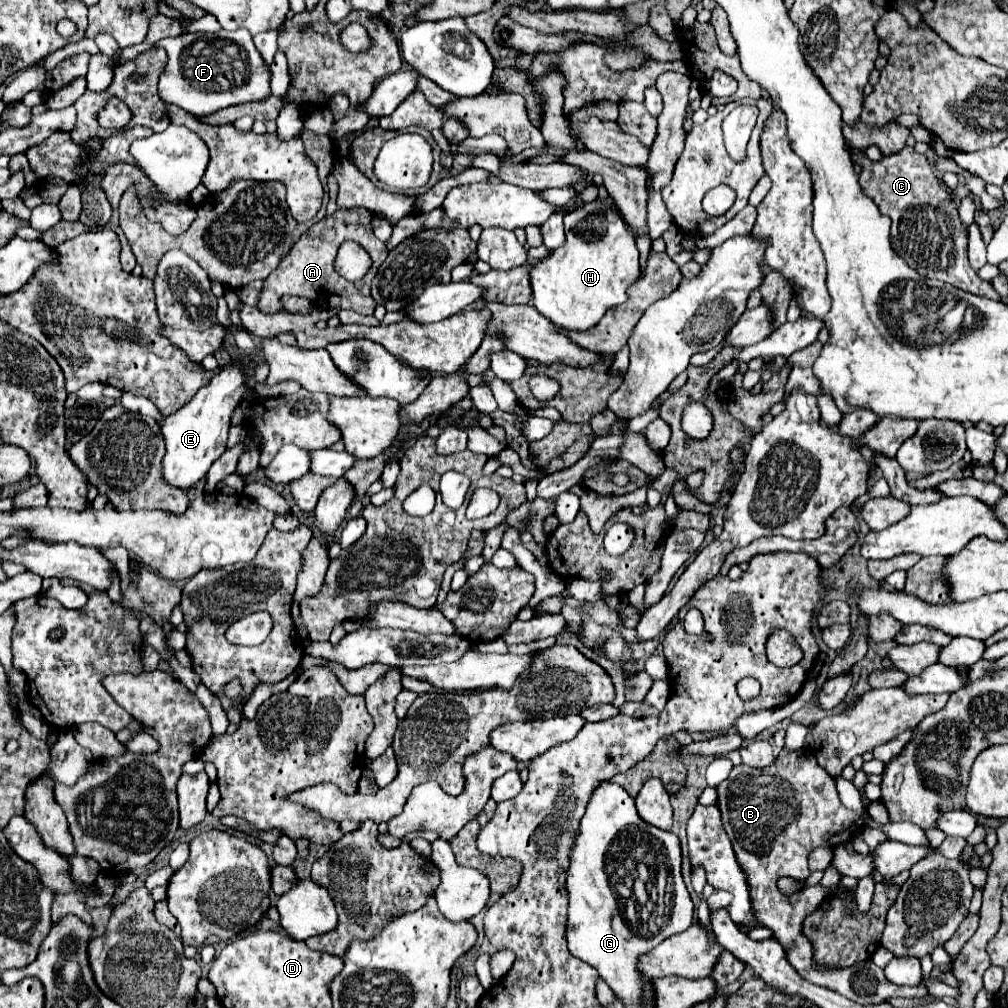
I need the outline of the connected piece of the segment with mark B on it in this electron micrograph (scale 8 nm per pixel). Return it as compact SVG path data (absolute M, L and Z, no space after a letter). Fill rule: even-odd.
M783 748L775 764L769 768L751 768L745 764L735 766L727 780L717 786L717 806L721 810L723 826L731 838L737 860L741 866L745 866L757 920L773 930L775 938L785 948L789 962L807 982L835 990L841 996L861 1004L881 1004L893 996L927 996L927 990L921 990L921 986L911 988L891 984L883 970L871 960L857 962L849 968L817 966L813 958L813 946L803 934L801 922L825 900L828 889L817 884L801 892L785 895L777 888L777 880L781 876L805 880L811 874L807 868L807 858L813 848L833 848L845 844L855 832L863 828L863 818L843 806L837 794L835 778L817 764L817 758L809 748L797 752L787 752Z

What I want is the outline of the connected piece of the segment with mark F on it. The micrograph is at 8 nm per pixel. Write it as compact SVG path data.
M247 30L215 32L215 34L181 34L159 42L169 62L159 78L159 96L167 104L175 104L193 116L207 116L241 102L263 100L269 90L269 68L263 64L253 38Z

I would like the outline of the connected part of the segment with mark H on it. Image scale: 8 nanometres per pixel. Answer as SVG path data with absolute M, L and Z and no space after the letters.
M599 200L567 212L565 234L567 242L563 248L553 250L547 260L531 266L533 306L561 328L585 332L609 308L629 300L627 288L641 276L639 250L635 236L625 230L621 214L609 210Z

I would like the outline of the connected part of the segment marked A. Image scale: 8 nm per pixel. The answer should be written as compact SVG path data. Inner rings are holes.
M355 208L355 210L337 210L333 216L323 218L321 222L317 222L315 226L311 226L293 246L293 250L289 250L289 254L283 258L283 262L273 270L273 274L269 274L269 278L265 280L263 292L261 292L261 300L259 300L259 310L265 314L275 314L279 310L279 298L283 294L291 294L291 296L303 296L309 298L313 304L321 306L321 308L329 308L329 306L339 306L339 308L347 308L347 310L355 310L359 314L373 314L377 302L371 298L371 280L377 274L377 268L381 266L381 262L387 258L387 248L381 240L375 238L373 230L371 230L371 214L365 208ZM345 240L355 240L359 242L371 256L373 266L369 270L369 274L359 280L359 282L349 282L343 276L337 274L335 270L335 256L339 246Z

